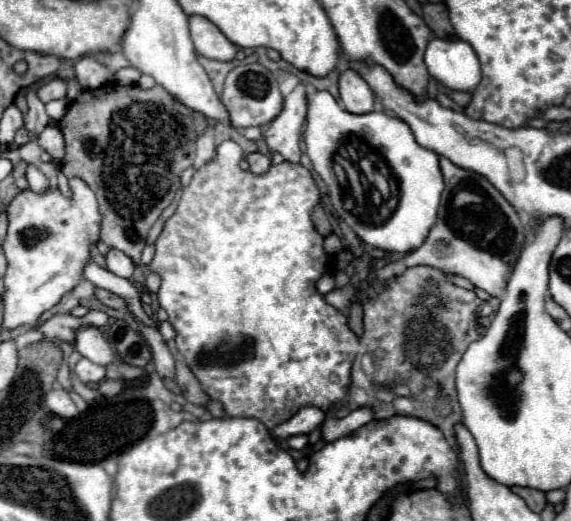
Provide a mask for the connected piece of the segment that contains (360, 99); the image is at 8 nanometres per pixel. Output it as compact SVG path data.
M352 68L344 70L338 80L340 98L348 112L366 114L374 110L374 92L366 84L366 80Z

